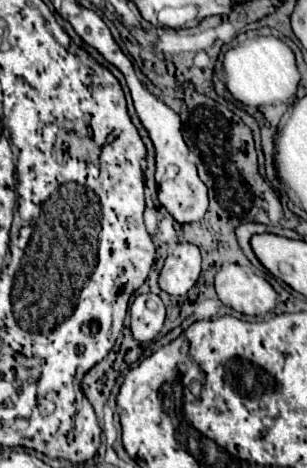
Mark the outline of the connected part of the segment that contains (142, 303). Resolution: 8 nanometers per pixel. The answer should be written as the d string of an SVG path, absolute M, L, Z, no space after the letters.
M140 294L130 306L130 330L138 342L152 342L164 324L164 304L156 294Z

